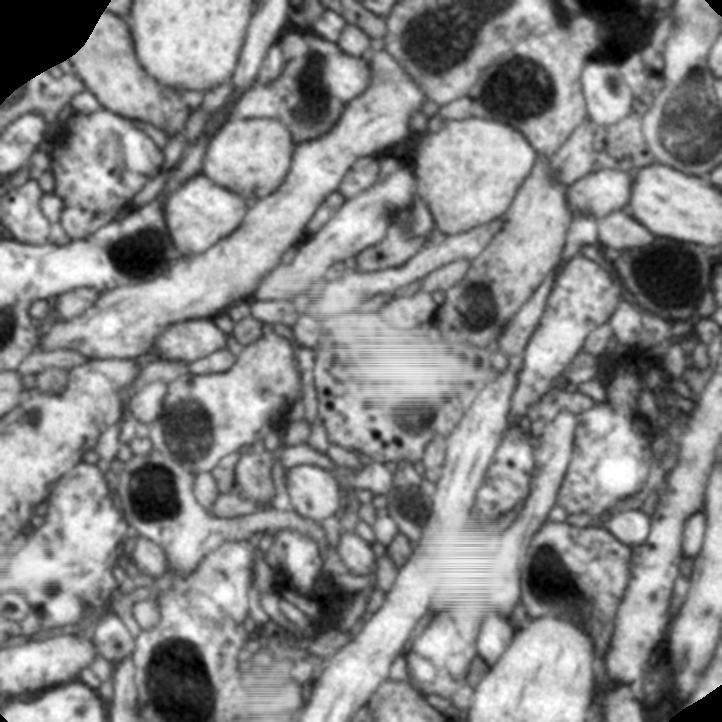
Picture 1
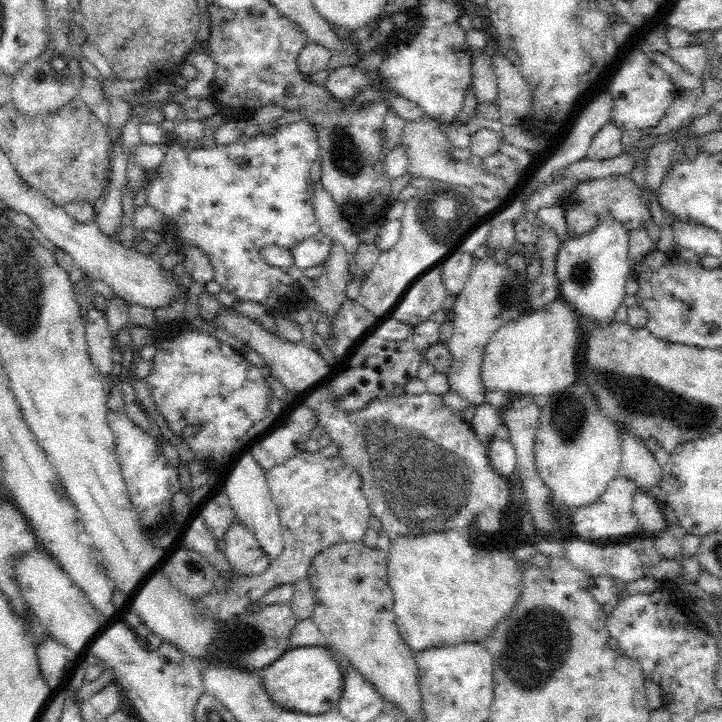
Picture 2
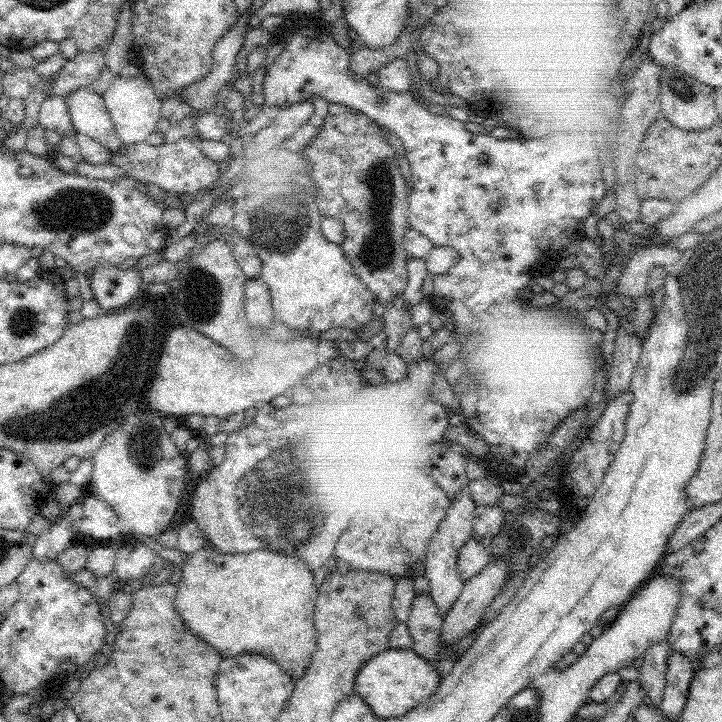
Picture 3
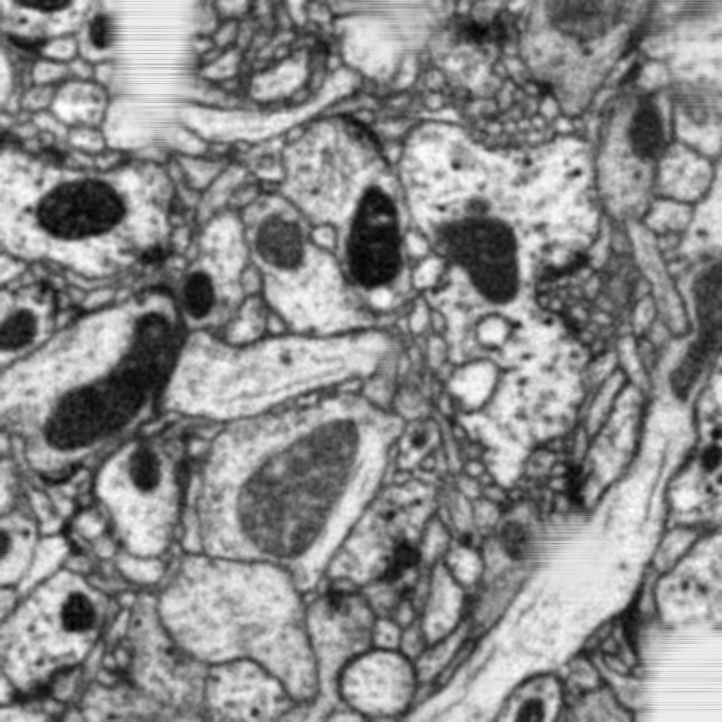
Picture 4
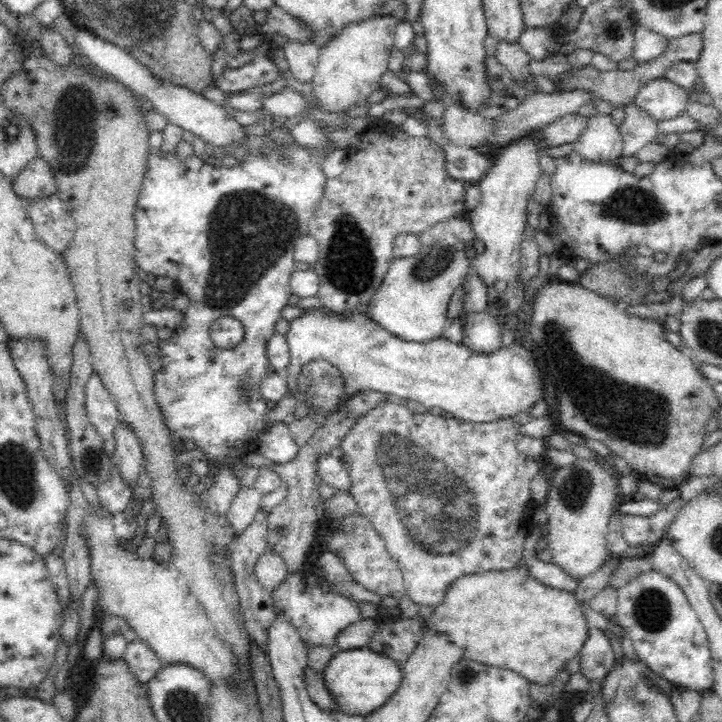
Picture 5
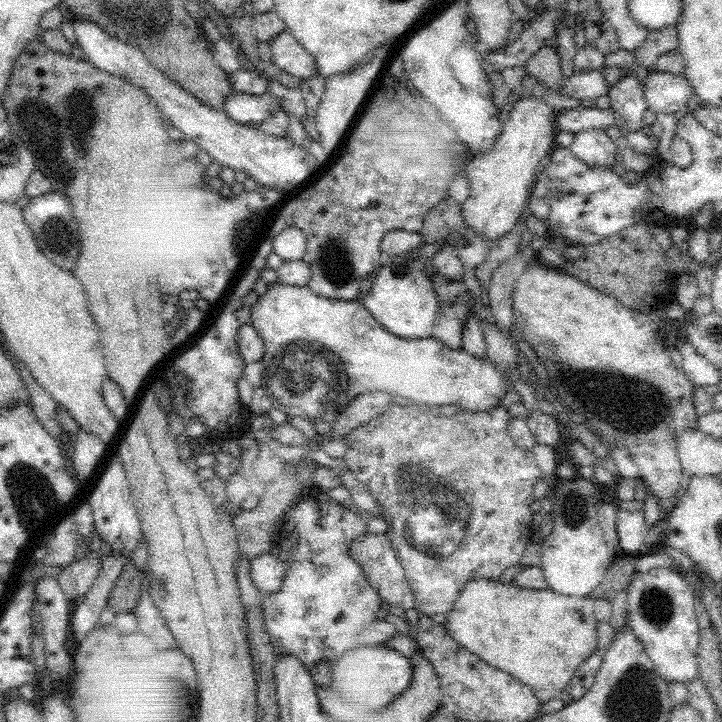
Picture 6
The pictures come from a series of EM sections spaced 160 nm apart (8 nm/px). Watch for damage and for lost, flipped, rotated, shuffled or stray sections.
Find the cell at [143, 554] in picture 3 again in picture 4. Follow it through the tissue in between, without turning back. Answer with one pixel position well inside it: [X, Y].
[148, 571]

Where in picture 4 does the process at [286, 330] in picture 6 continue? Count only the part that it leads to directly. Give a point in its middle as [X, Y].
[211, 380]

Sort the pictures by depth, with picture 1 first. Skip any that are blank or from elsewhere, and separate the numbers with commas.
1, 2, 3, 4, 5, 6

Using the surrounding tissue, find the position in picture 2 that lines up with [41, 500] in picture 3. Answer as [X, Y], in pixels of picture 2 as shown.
[675, 496]

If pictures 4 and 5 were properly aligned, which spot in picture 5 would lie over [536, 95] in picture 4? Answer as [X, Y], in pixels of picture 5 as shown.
[185, 95]

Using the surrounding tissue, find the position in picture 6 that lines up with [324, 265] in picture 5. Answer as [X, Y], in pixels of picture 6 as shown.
[306, 253]

